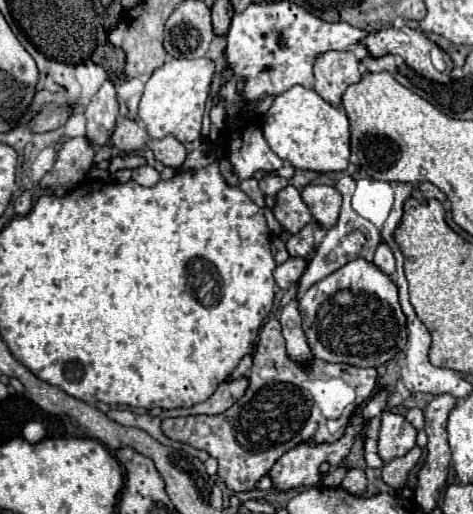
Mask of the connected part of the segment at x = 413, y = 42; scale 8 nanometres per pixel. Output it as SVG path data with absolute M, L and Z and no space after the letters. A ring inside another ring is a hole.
M409 26L403 28L381 28L377 32L371 32L363 38L363 44L369 52L369 56L373 58L381 58L387 54L399 54L407 66L411 66L419 76L435 80L435 82L449 82L449 72L453 68L453 62L449 60L449 56L445 54L445 62L447 62L447 70L439 72L435 70L435 66L431 64L429 58L429 50L435 46L423 32L415 32Z

